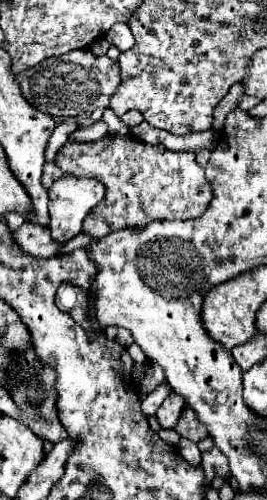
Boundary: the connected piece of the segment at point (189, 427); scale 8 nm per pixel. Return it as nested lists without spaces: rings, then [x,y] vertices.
[[[186,407],[186,409],[182,411],[180,421],[176,423],[174,429],[178,431],[180,437],[186,437],[186,439],[190,439],[190,441],[194,441],[194,443],[200,443],[202,439],[208,437],[208,431],[204,429],[204,425],[198,421],[196,413],[194,413],[190,407]]]

